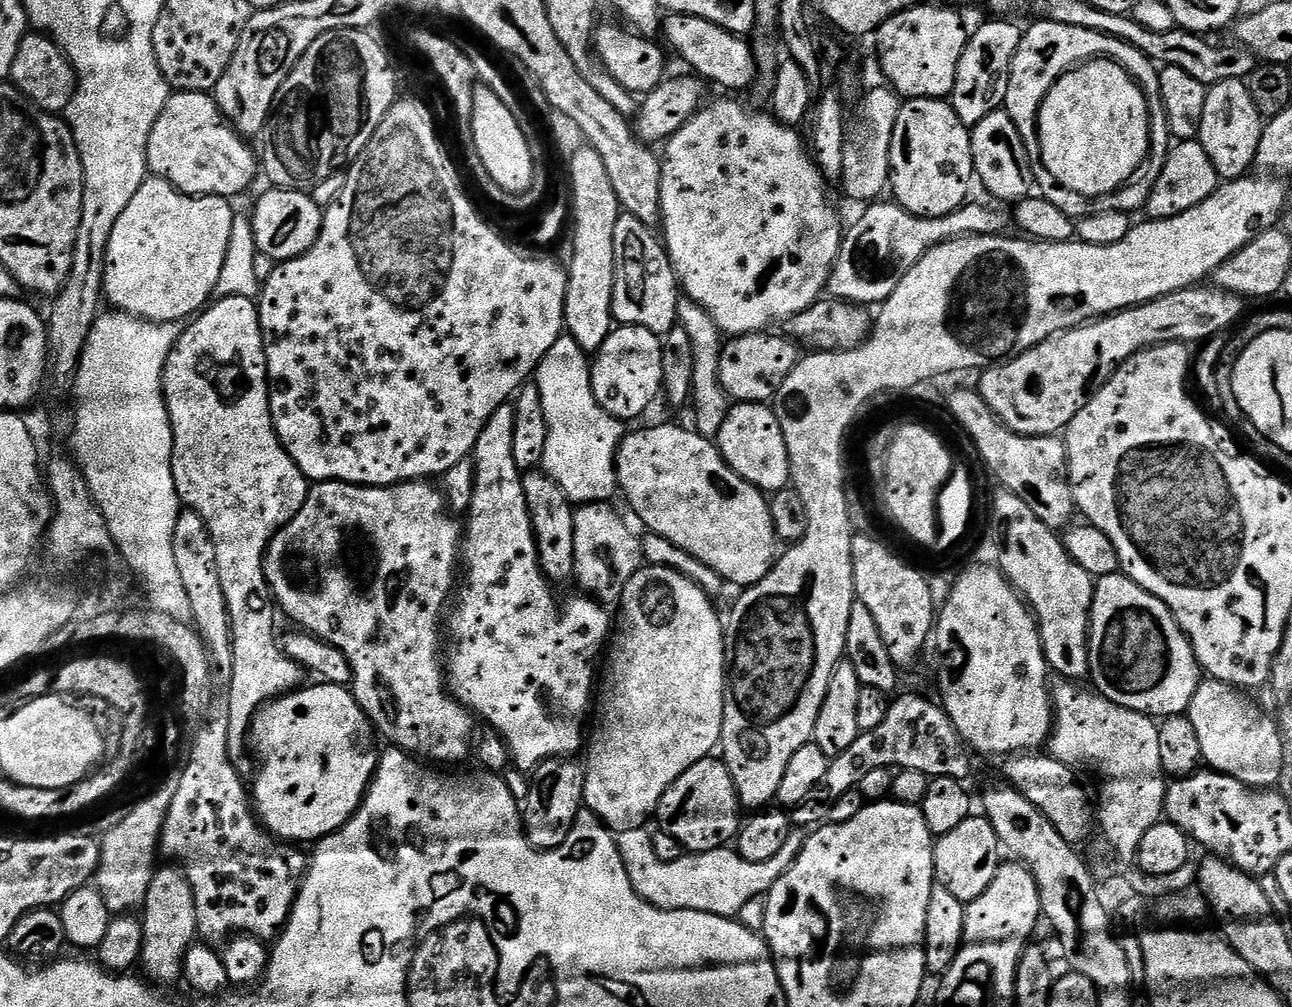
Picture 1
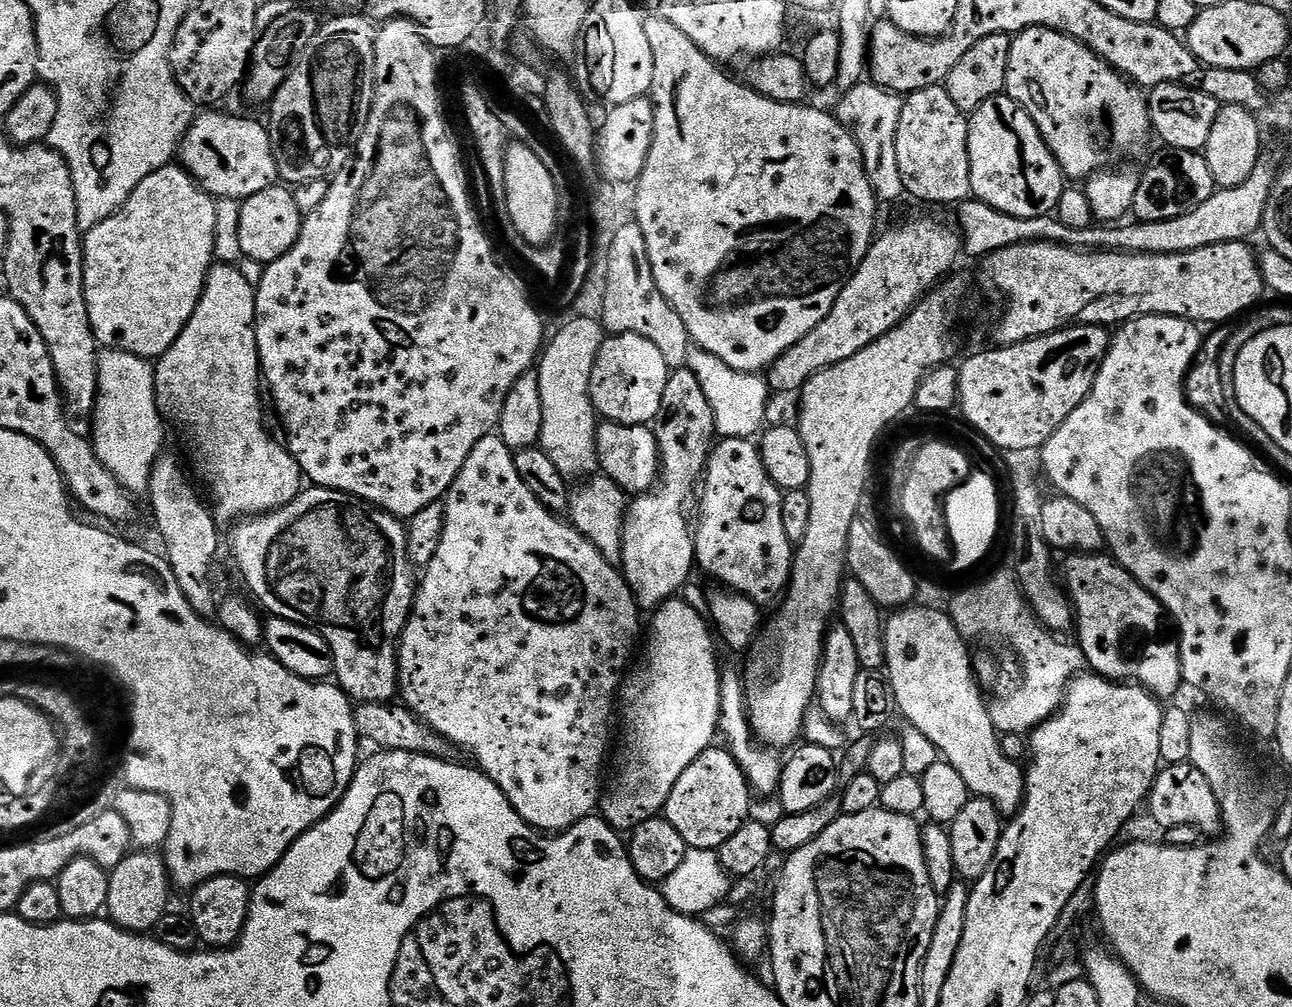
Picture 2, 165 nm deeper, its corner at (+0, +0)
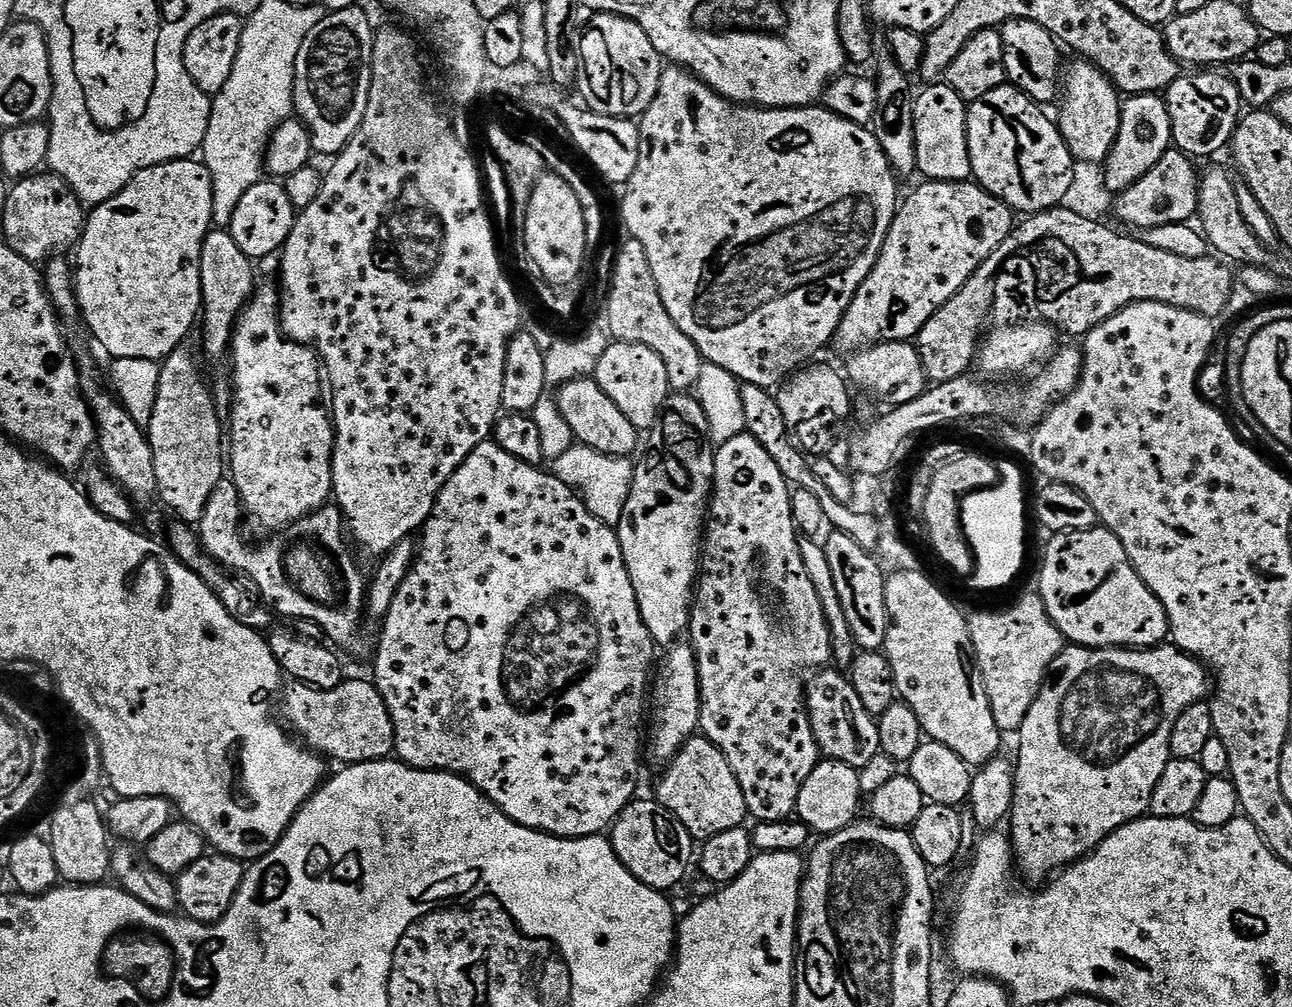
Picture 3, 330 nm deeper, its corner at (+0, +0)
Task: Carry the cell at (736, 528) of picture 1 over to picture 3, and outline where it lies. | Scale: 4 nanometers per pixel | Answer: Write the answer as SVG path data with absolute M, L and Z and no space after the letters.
M581 378L571 380L569 384L560 385L554 399L558 410L562 410L562 416L566 418L566 426L570 426L576 444L585 444L588 448L598 450L607 456L631 457L636 448L636 436L638 429L610 402L606 390L598 386L595 378Z

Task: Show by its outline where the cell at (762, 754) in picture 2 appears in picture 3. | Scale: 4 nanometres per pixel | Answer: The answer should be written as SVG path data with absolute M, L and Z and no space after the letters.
M749 434L730 438L725 444L719 445L715 449L715 453L716 461L714 462L710 507L706 517L706 531L702 536L702 555L698 569L698 583L694 589L692 619L688 622L687 631L698 666L698 682L700 683L699 731L726 758L730 770L734 770L734 774L742 786L742 798L746 798L749 817L761 824L784 822L795 813L798 794L802 790L802 782L806 782L806 778L810 778L810 770L814 770L814 766L820 763L822 759L822 753L814 738L814 730L808 717L806 684L803 679L800 681L800 672L806 671L807 668L820 670L833 663L832 635L830 634L828 619L822 610L822 602L818 602L818 590L814 590L814 582L810 582L810 574L806 574L806 566L802 566L800 540L790 510L792 493L788 480L783 477L777 463L770 458L770 454L763 448L762 443L756 441Z

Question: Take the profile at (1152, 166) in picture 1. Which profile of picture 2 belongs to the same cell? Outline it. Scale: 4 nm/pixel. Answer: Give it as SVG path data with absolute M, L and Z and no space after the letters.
M1025 28L1012 36L1004 86L1008 97L1028 111L1069 181L1084 182L1089 176L1101 171L1104 143L1108 140L1107 124L1112 127L1112 144L1120 152L1127 149L1138 151L1147 142L1148 136L1153 135L1145 93L1123 74L1115 72L1098 53L1090 51L1085 44L1049 28Z

